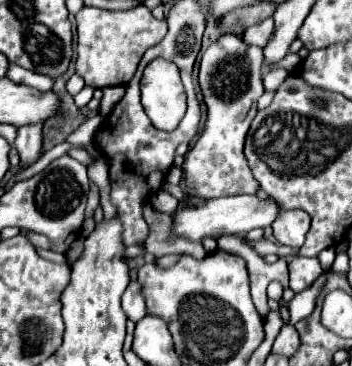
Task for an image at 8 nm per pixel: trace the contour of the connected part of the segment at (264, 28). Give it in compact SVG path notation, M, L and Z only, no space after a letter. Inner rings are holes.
M267 18L267 20L263 20L261 24L247 28L245 34L243 34L243 42L249 44L249 46L259 46L259 48L263 48L271 36L273 36L273 20Z

